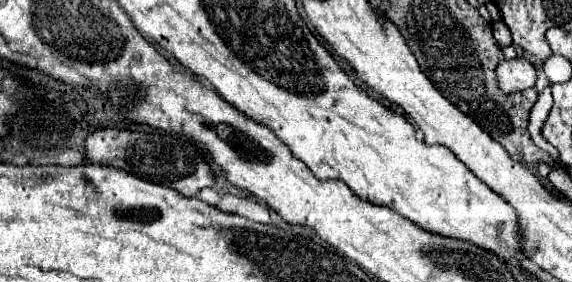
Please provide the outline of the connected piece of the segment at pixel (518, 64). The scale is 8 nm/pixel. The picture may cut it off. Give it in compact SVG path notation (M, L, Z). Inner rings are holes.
M522 57L512 59L512 61L504 59L496 67L496 81L498 81L498 87L506 95L510 95L514 91L524 91L524 89L534 87L534 83L536 83L536 69L532 67L532 63L528 63Z

